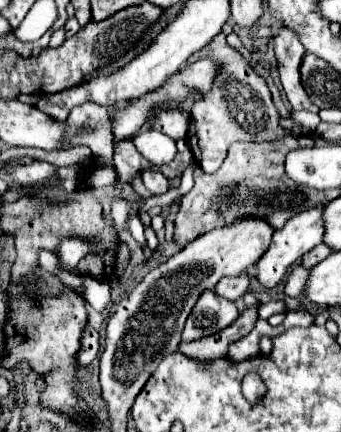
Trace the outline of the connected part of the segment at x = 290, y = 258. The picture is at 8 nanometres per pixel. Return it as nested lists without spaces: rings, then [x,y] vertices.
[[[313,206],[311,210],[305,210],[303,214],[295,214],[295,216],[291,216],[291,220],[285,222],[285,226],[281,230],[275,230],[269,250],[255,264],[257,266],[257,280],[263,286],[267,286],[267,288],[277,286],[283,280],[283,276],[285,276],[289,266],[299,262],[305,252],[309,252],[315,246],[323,244],[323,218],[321,218],[323,216],[323,208],[325,206]]]

